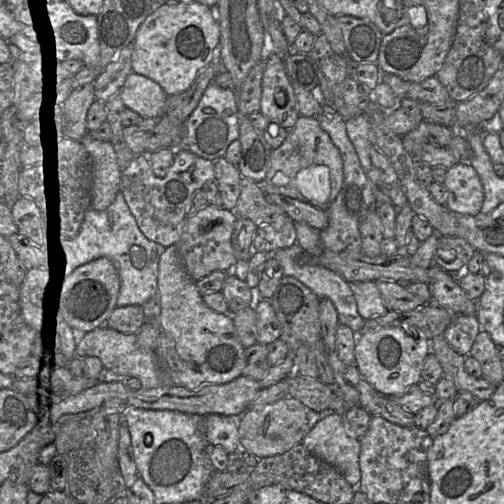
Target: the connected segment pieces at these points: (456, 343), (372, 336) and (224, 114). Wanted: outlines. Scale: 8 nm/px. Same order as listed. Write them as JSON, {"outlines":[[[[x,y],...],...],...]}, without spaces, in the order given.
{"outlines":[[[[457,315],[443,335],[454,351],[463,356],[470,356],[480,332],[481,327],[476,315]]],[[[400,327],[381,328],[358,334],[355,365],[362,377],[385,396],[397,396],[421,381],[422,365],[429,353],[427,339],[421,333],[407,333]]],[[[212,81],[206,88],[197,107],[185,122],[186,135],[183,147],[212,162],[223,158],[229,145],[234,140],[239,139],[240,117],[236,93],[222,88]]]]}

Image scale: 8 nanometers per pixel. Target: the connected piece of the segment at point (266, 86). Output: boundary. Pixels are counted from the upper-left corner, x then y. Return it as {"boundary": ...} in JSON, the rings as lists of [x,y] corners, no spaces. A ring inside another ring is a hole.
{"boundary":[[[272,53],[266,60],[262,78],[260,113],[270,122],[291,129],[298,118],[298,103],[284,60]]]}

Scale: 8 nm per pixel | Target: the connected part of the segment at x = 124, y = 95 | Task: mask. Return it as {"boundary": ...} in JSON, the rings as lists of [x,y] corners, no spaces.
{"boundary":[[[132,72],[119,92],[124,106],[141,117],[160,119],[165,115],[168,95],[152,79]]]}

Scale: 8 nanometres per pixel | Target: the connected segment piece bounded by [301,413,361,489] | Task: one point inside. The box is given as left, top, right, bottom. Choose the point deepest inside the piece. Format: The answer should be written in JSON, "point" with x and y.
{"point":[329,440]}

